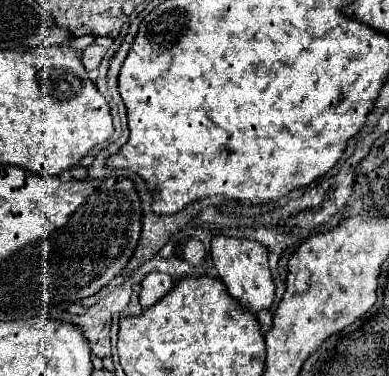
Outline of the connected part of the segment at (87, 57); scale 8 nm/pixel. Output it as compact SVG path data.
M96 43L90 45L90 47L86 47L86 49L82 51L82 65L84 65L88 71L96 69L96 67L100 65L104 53L106 53L106 49L100 47L100 45L96 45Z

